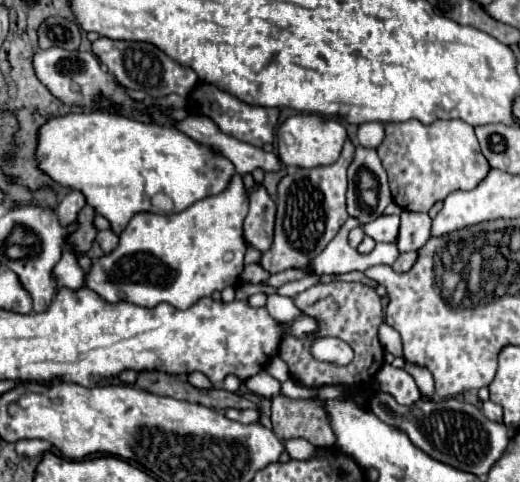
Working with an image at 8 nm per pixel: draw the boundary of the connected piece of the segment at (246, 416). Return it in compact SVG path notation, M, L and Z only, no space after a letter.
M255 407L255 409L245 409L245 411L239 411L239 409L229 409L225 413L229 419L233 421L239 421L239 423L257 423L259 417L261 417L261 409Z

